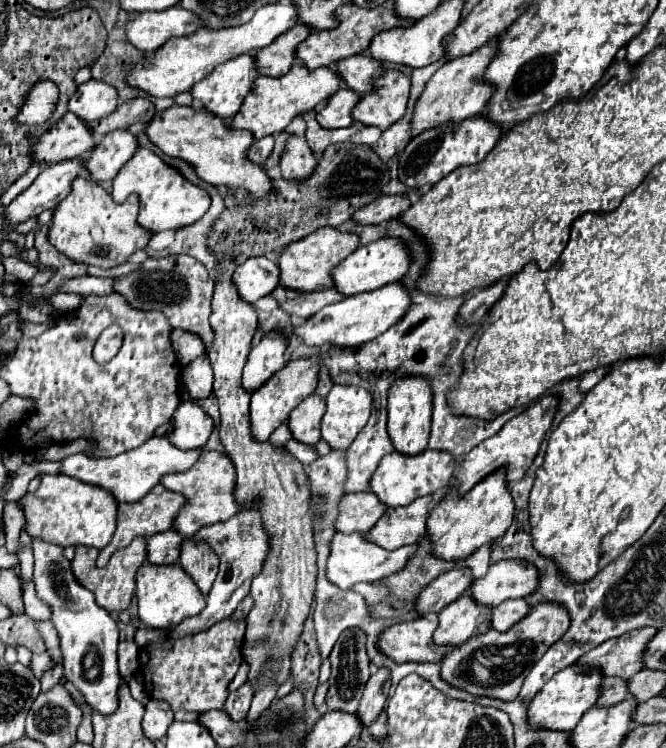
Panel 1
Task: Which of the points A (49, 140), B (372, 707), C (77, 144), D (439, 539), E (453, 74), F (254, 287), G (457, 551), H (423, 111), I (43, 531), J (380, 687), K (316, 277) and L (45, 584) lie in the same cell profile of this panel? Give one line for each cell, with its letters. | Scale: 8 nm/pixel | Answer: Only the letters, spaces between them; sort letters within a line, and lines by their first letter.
A C
B J
D G
E H
F
I
K
L

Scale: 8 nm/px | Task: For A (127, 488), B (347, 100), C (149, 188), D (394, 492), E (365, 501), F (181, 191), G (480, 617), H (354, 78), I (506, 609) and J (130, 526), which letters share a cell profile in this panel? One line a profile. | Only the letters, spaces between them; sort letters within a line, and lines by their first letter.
A
B
C F
D
E
G
H
I
J

